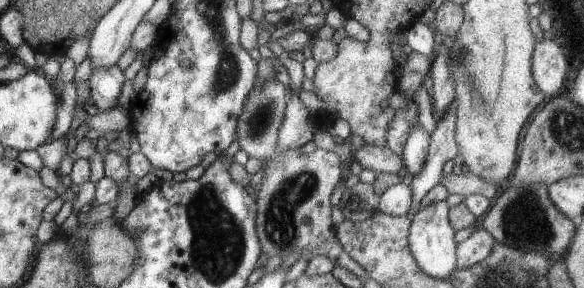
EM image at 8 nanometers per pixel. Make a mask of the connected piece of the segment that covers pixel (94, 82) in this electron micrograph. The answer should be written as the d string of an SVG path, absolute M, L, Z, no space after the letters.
M115 64L107 68L93 68L87 79L90 90L90 101L99 109L114 107L118 97L124 77L121 69Z

